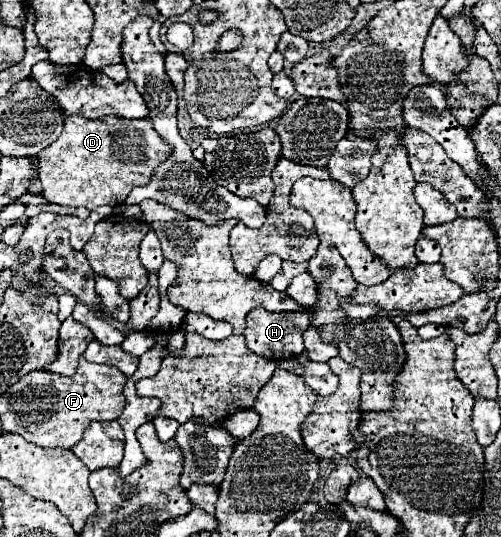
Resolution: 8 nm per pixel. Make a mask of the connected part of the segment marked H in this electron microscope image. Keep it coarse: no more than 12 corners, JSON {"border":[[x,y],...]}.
{"border":[[254,308],[246,346],[282,360],[304,350],[306,312]]}

